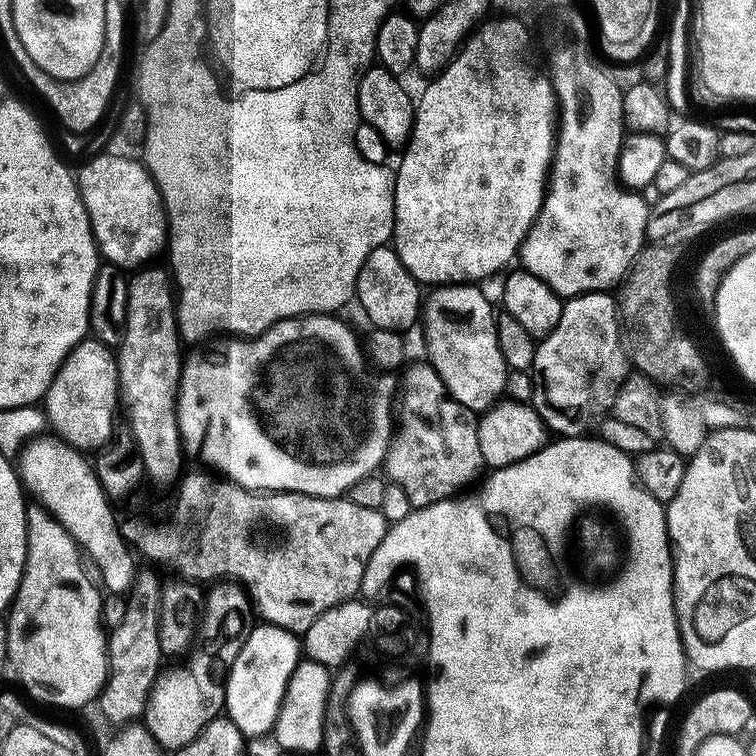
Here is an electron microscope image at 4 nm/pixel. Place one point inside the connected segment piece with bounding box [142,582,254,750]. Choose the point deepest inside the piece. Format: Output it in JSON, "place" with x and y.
{"place":[182,701]}

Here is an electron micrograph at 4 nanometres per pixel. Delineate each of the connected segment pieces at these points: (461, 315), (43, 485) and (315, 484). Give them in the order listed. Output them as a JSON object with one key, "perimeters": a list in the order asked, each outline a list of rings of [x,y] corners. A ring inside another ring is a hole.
{"perimeters":[[[[475,283],[436,286],[422,304],[427,359],[442,378],[449,396],[477,414],[489,411],[505,395],[510,371],[498,344],[497,313],[492,312],[492,304],[480,288],[483,287]]],[[[41,434],[29,440],[19,452],[18,475],[25,493],[31,499],[33,496],[36,499],[33,501],[72,535],[81,553],[100,567],[101,574],[108,579],[109,593],[127,593],[136,573],[136,565],[128,553],[130,546],[120,533],[118,516],[112,513],[108,505],[109,493],[104,491],[97,469],[84,457],[87,455],[55,434]]],[[[313,314],[311,316],[296,316],[293,320],[283,320],[274,326],[270,326],[265,332],[260,332],[257,336],[251,338],[212,338],[205,348],[196,348],[192,353],[185,355],[182,360],[180,370],[180,393],[176,396],[176,414],[177,422],[180,428],[180,443],[183,451],[190,457],[201,456],[206,463],[212,468],[217,468],[221,472],[221,477],[227,478],[237,488],[246,488],[250,492],[301,492],[304,496],[327,496],[329,498],[340,498],[347,493],[350,486],[354,486],[354,482],[358,482],[358,478],[366,478],[373,475],[381,467],[384,460],[384,455],[388,451],[388,443],[394,435],[394,392],[387,388],[384,384],[379,384],[378,381],[372,380],[373,373],[370,371],[369,365],[366,363],[364,349],[361,341],[356,340],[356,336],[339,320],[339,315],[336,314]]]]}

